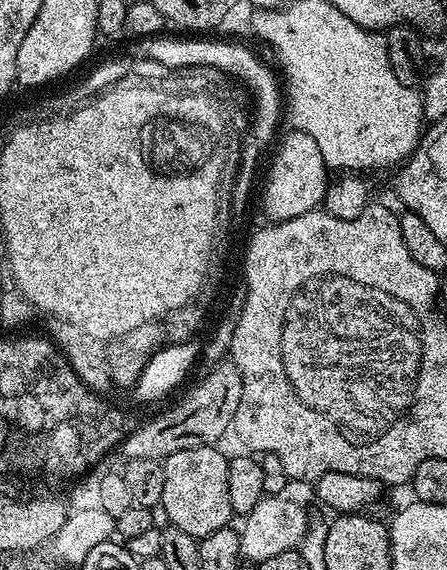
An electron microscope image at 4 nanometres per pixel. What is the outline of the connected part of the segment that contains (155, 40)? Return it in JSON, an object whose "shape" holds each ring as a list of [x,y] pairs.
{"shape":[[[166,35],[142,37],[134,40],[134,45],[127,51],[130,58],[151,60],[169,68],[187,68],[193,65],[217,68],[221,73],[236,79],[251,95],[257,97],[257,137],[250,137],[245,149],[245,161],[253,161],[253,157],[262,158],[264,149],[268,147],[277,124],[283,121],[283,89],[279,77],[273,73],[245,45],[236,45],[233,41],[208,41],[205,35],[177,35],[181,37],[165,37]]]}

